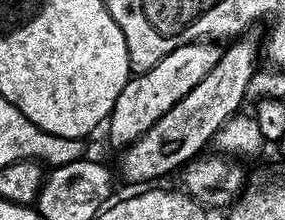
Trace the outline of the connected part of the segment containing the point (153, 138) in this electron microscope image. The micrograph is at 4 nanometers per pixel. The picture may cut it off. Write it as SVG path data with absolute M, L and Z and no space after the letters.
M241 36L230 41L222 49L219 64L215 64L215 68L211 68L211 72L207 72L207 76L203 76L203 80L199 80L199 84L195 84L195 88L191 88L191 92L187 92L187 96L183 96L183 100L179 100L179 104L175 104L164 116L155 120L155 124L151 124L151 128L147 128L147 132L143 132L143 136L139 136L139 140L135 140L120 151L121 174L127 181L153 184L156 183L153 182L156 178L161 178L164 174L171 173L172 170L180 171L186 162L193 161L204 151L201 149L208 142L210 145L216 139L219 128L223 128L227 119L234 117L244 107L241 105L246 105L247 84L250 83L253 74L259 69L257 42L249 37Z

